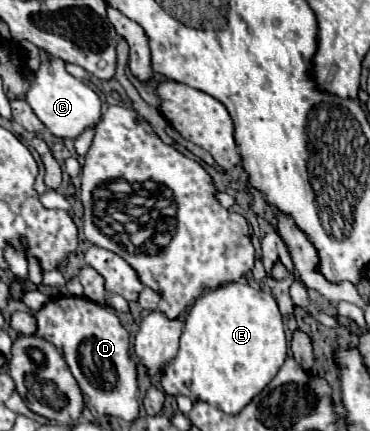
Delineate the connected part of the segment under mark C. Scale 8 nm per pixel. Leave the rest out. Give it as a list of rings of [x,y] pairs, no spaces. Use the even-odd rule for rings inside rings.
[[[47,59],[41,63],[29,85],[25,101],[55,137],[77,139],[77,135],[85,127],[97,125],[97,121],[101,121],[101,99],[87,83],[77,81],[73,75],[69,75],[65,71],[65,61],[61,59]]]

